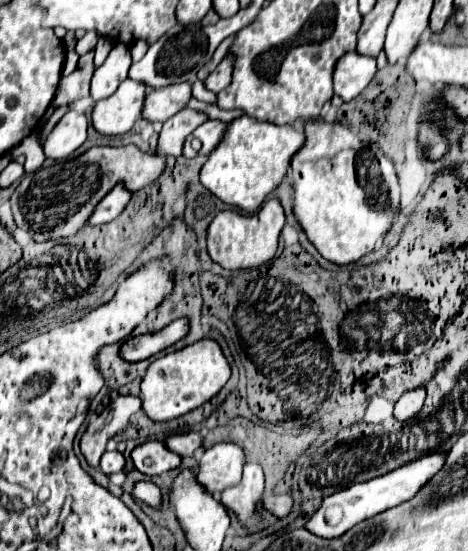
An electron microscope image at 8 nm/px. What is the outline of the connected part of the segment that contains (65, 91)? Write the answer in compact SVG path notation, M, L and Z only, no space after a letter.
M90 51L80 57L74 73L60 79L60 85L56 89L56 97L54 97L52 105L54 107L70 105L72 101L76 101L80 97L88 97L90 95L90 79L92 79L94 69L96 69L94 67L94 51Z

